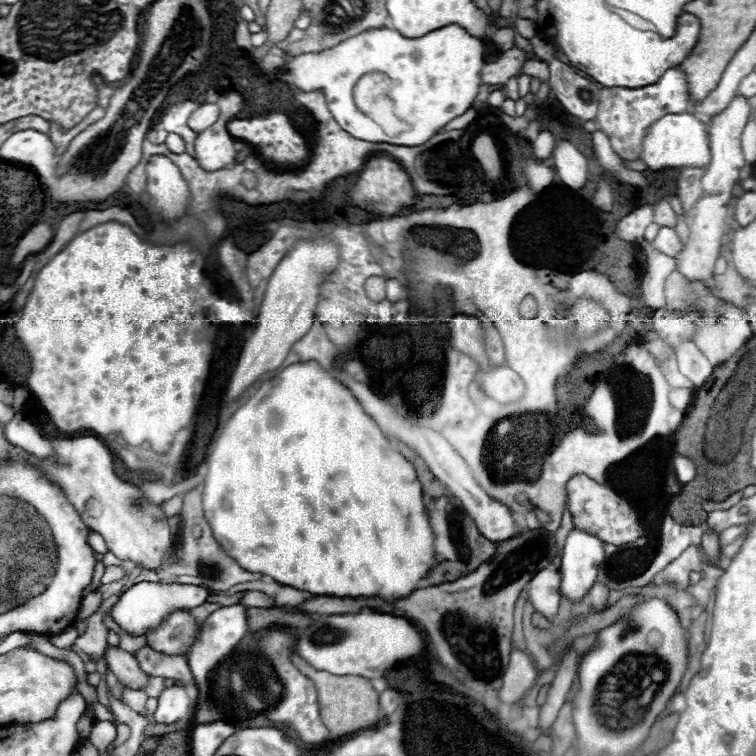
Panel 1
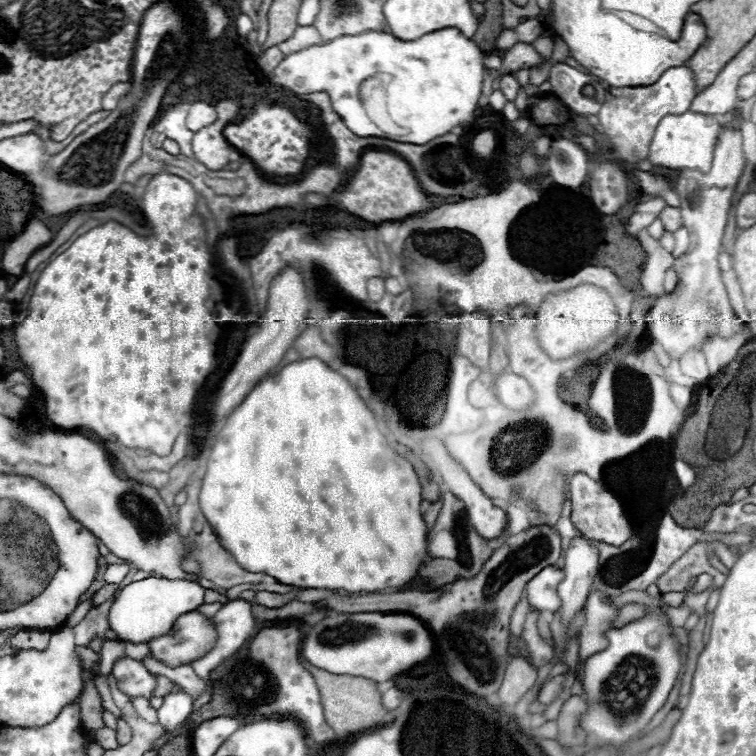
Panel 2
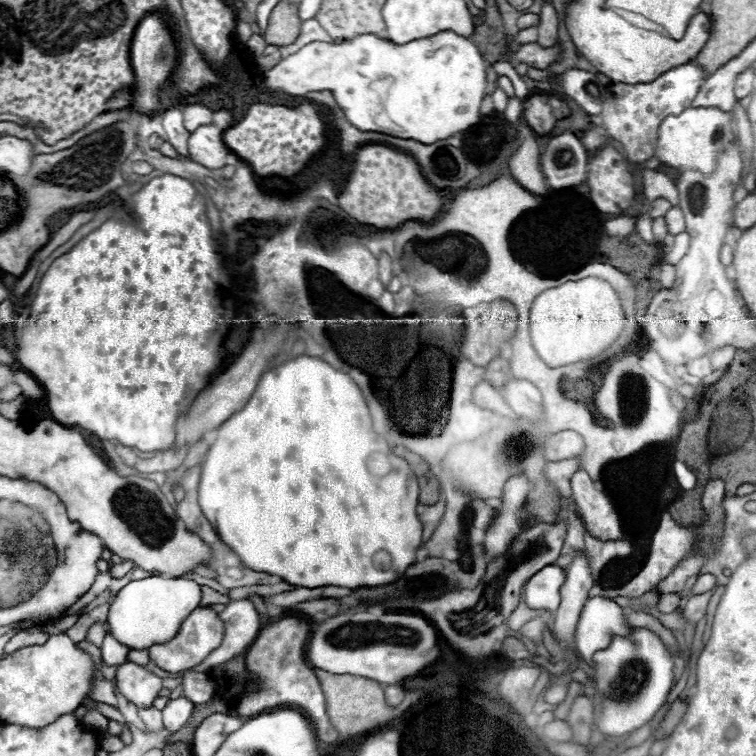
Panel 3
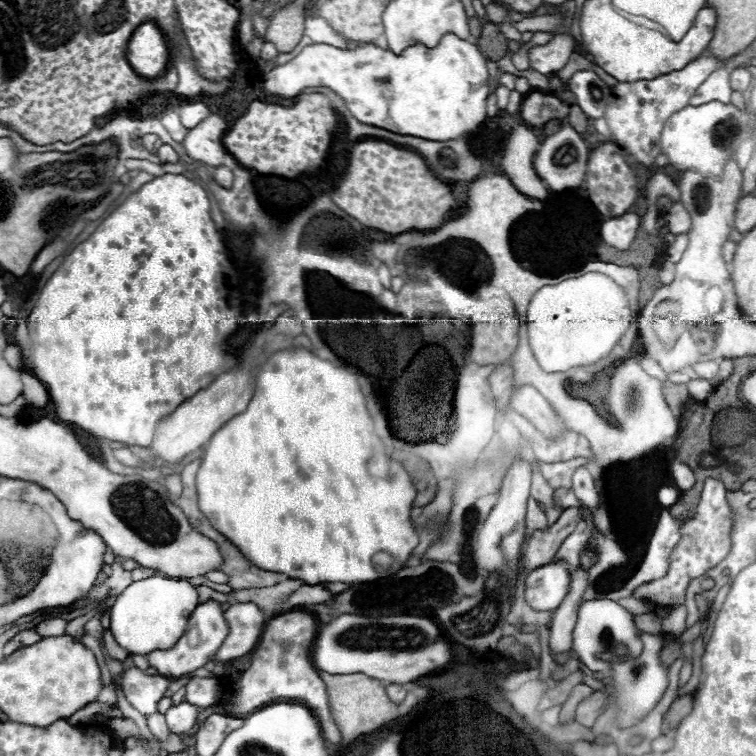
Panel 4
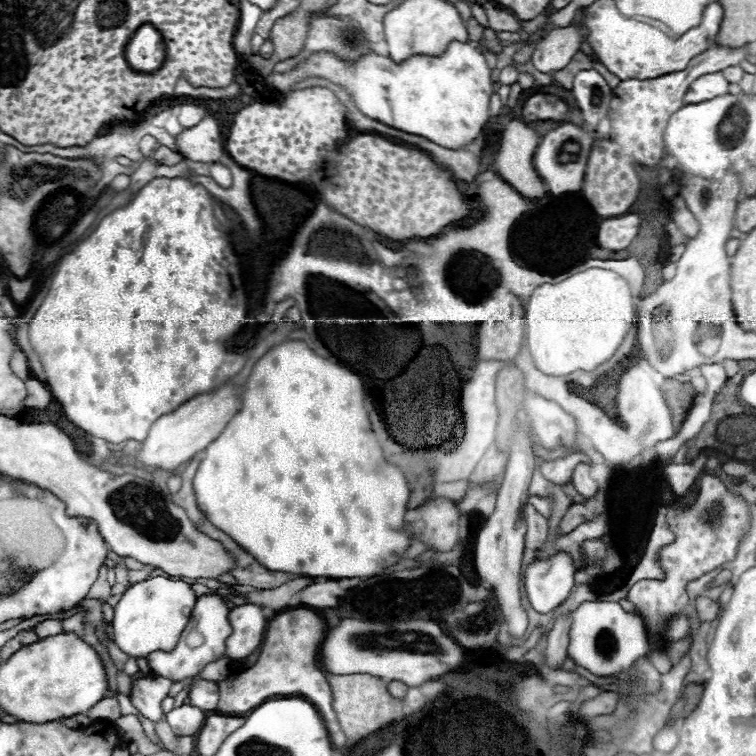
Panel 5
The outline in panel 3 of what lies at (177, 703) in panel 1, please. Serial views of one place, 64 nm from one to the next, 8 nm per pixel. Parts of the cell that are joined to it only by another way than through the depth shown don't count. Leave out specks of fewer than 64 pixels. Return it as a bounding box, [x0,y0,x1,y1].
[162,696,194,732]

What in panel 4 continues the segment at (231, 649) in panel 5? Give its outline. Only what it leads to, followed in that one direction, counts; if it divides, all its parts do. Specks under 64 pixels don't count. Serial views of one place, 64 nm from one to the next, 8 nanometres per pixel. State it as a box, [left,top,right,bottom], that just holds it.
[216,602,266,662]

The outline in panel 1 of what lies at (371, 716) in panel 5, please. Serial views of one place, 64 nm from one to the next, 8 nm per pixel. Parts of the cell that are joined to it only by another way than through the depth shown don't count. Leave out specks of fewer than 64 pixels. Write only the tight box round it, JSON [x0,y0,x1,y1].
[292,654,384,738]

